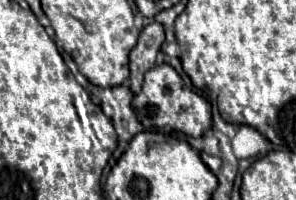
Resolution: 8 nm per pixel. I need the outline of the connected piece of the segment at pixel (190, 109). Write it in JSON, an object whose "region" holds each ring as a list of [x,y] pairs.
{"region":[[[160,64],[160,66],[152,68],[150,72],[146,72],[142,92],[138,96],[134,96],[132,108],[134,108],[136,116],[138,116],[138,120],[142,122],[142,126],[148,128],[148,130],[168,126],[172,130],[184,132],[186,136],[200,138],[212,126],[210,104],[202,96],[198,96],[190,88],[186,88],[180,74],[168,64]]]}

